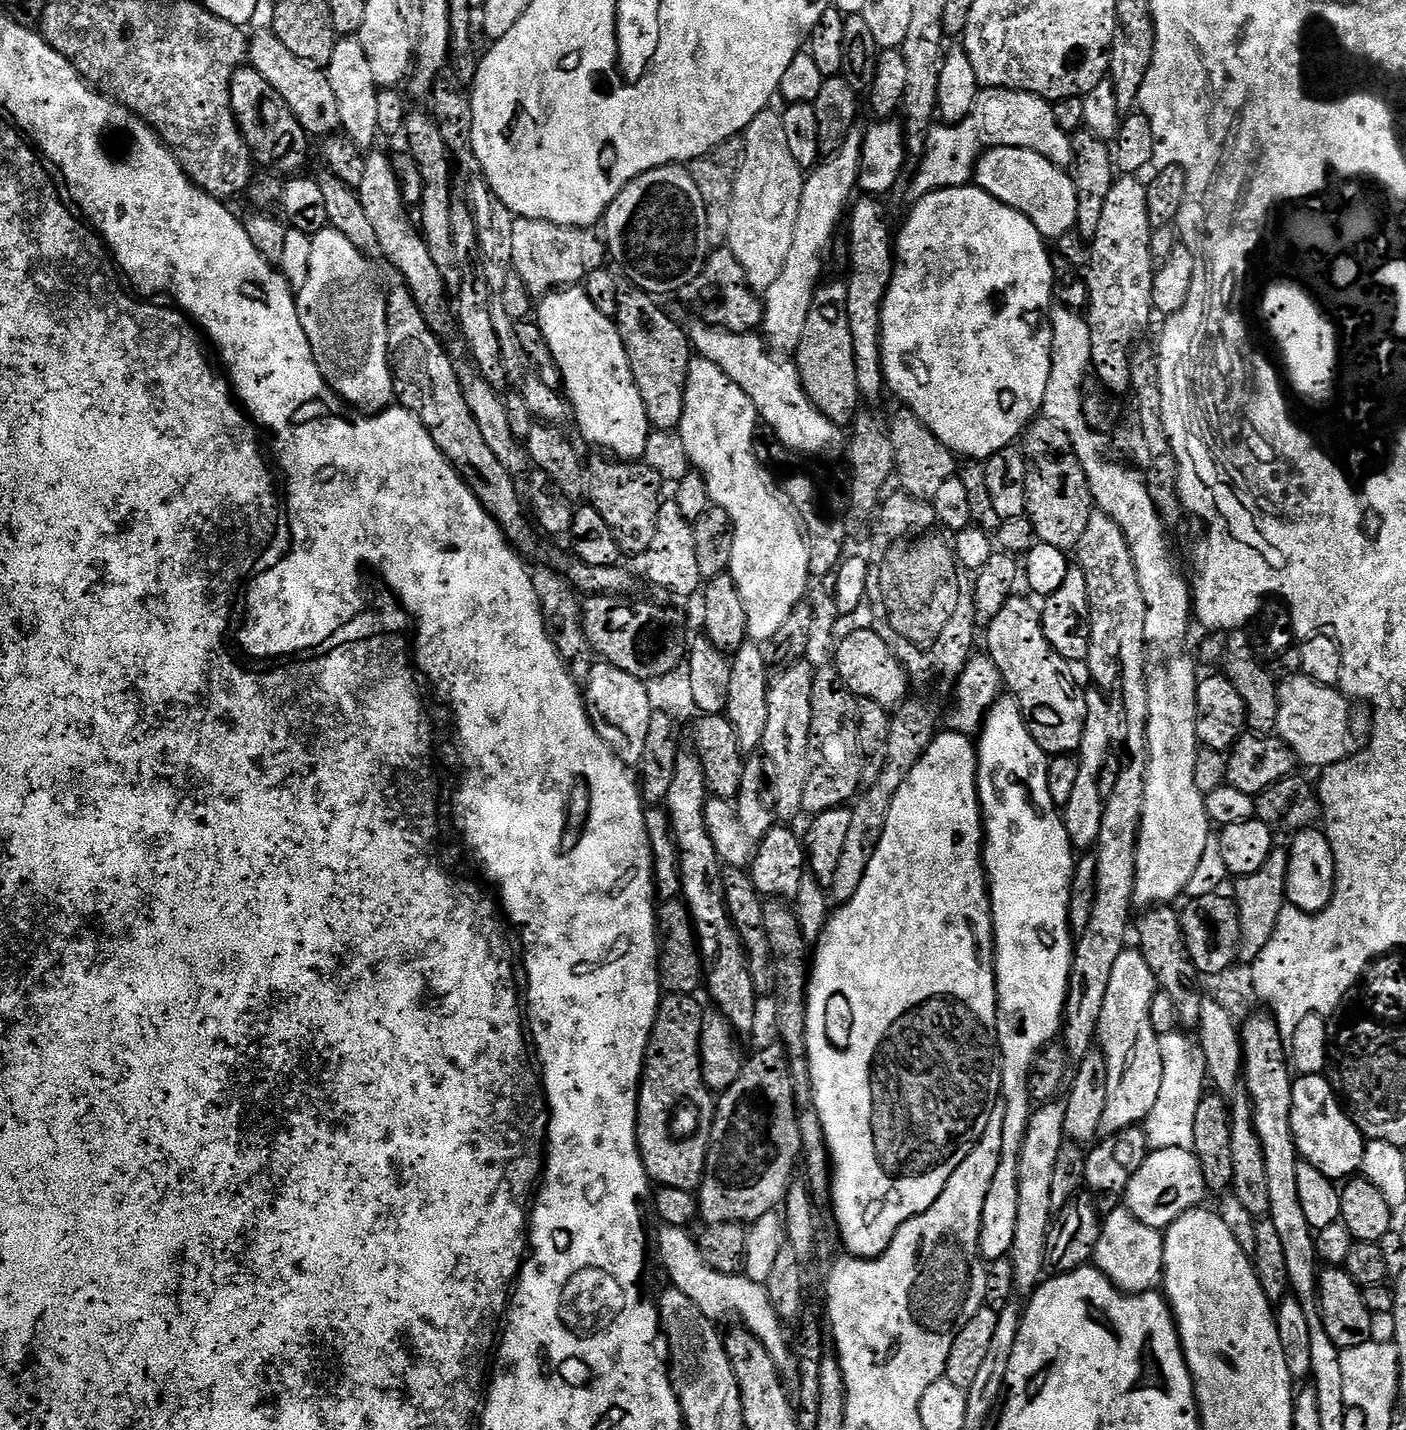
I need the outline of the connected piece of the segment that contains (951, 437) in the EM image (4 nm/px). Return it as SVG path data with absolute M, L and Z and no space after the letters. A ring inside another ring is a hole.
M975 186L943 188L919 197L912 213L904 220L900 232L894 236L894 263L892 281L882 306L882 366L887 391L900 399L933 434L957 457L984 462L998 450L1015 445L1032 421L1041 415L1046 398L1046 382L1050 382L1050 358L1052 357L1052 309L1056 279L1052 269L1052 252L1044 236L1038 234L1034 222L1018 210L998 202L990 194Z

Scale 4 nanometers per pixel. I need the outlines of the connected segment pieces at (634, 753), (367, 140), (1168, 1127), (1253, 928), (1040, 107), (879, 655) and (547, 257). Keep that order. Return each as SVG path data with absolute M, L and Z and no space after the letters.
M596 662L582 695L594 730L610 745L613 754L625 766L639 765L642 750L646 750L646 733L650 730L653 714L645 681L634 678L634 674L626 674L626 670L618 670L618 666L613 664Z
M356 38L337 39L334 46L334 58L330 58L326 75L330 80L330 90L338 98L339 127L343 135L349 136L357 146L371 149L378 140L378 87L370 70L369 59Z
M1177 1030L1160 1037L1158 1050L1162 1054L1162 1086L1154 1110L1144 1119L1143 1130L1152 1150L1186 1150L1194 1146L1194 1118L1198 1114L1198 1102L1205 1096L1208 1067L1197 1041Z
M1280 846L1273 847L1270 858L1262 866L1262 870L1254 870L1254 874L1241 876L1235 881L1234 899L1240 914L1240 950L1239 959L1245 962L1257 960L1266 950L1270 938L1274 934L1274 926L1278 926L1278 918L1286 907L1288 882L1288 853Z
M986 88L976 95L974 123L980 135L981 145L988 148L1025 148L1050 158L1058 167L1067 169L1073 163L1072 136L1064 133L1056 121L1056 112L1051 103L1029 92L1015 92L1009 88Z
M871 628L860 629L845 640L836 644L836 660L834 667L846 682L846 686L857 698L873 700L889 710L905 703L909 699L908 684L910 677L902 665L896 661L896 656L886 646L885 637Z
M517 218L514 222L514 262L512 271L515 279L521 280L536 298L549 292L579 285L589 271L588 256L584 253L585 233L579 228L567 228L545 220Z

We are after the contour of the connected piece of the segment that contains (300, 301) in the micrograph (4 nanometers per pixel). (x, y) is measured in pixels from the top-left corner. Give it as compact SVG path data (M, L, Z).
M329 226L324 228L318 235L312 237L310 252L310 274L307 276L306 285L297 291L297 308L299 310L299 321L306 331L307 340L310 342L311 352L314 354L315 362L326 378L326 382L335 390L337 396L355 411L361 414L375 414L383 412L385 408L393 403L393 380L391 364L389 362L389 326L388 326L388 288L372 258L363 253L360 248L354 246L352 242L340 231Z

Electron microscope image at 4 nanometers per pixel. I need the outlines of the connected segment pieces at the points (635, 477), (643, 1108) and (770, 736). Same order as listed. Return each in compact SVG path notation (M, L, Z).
M596 454L592 461L587 461L587 499L591 507L602 514L606 526L610 526L621 553L628 555L629 552L632 556L643 557L650 550L650 542L654 542L654 530L658 530L658 510L662 503L660 488L660 476L643 462L617 460L604 454Z
M677 992L661 999L644 1055L644 1073L640 1075L640 1097L636 1103L636 1145L640 1148L646 1174L661 1188L687 1192L700 1187L714 1119L714 1093L704 1084L700 1065L700 1035L706 1008L696 999L695 995L683 996Z
M801 662L783 669L780 676L771 681L768 685L768 705L770 706L770 715L766 721L766 738L762 745L763 755L767 763L776 771L776 780L774 776L774 816L780 822L792 822L796 815L804 812L804 787L808 781L808 753L810 751L810 698L812 697L812 683L816 677L813 665L808 662Z

